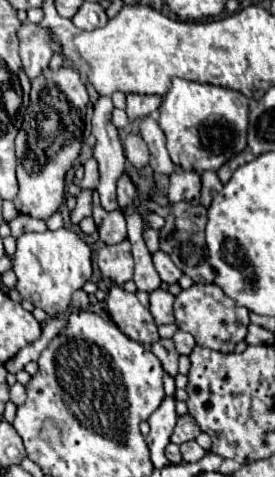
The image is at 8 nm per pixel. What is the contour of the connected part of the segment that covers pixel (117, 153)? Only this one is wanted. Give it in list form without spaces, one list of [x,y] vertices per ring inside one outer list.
[[[101,95],[93,105],[93,117],[91,117],[93,123],[91,131],[97,139],[93,147],[93,159],[99,163],[97,193],[101,197],[101,205],[105,211],[117,209],[115,187],[119,177],[125,173],[125,155],[117,129],[111,121],[111,111],[113,111],[111,97]]]

